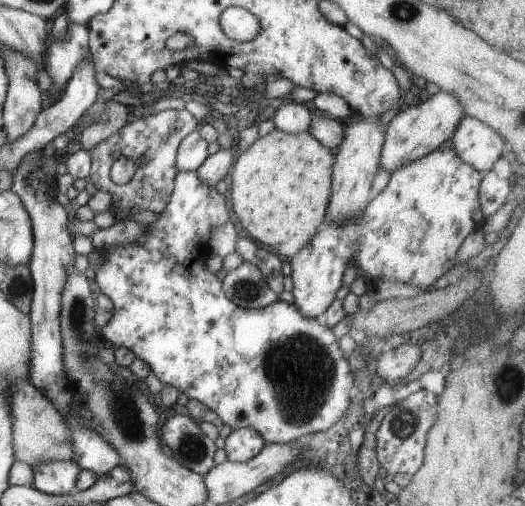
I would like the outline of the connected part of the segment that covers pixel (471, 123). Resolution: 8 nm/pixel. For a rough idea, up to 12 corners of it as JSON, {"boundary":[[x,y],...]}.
{"boundary":[[462,117],[452,139],[461,161],[488,173],[505,140],[490,125]]}

